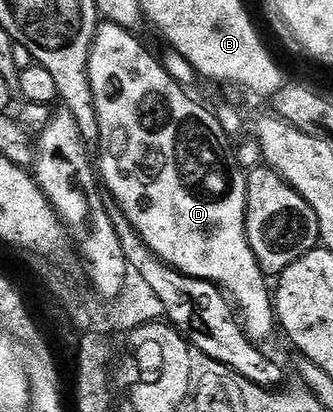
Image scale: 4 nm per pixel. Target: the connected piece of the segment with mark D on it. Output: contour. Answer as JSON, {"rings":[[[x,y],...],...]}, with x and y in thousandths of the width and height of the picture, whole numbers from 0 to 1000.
{"rings":[[[315,49],[294,61],[291,83],[273,107],[264,175],[285,272],[297,291],[297,330],[285,347],[285,403],[297,415],[300,439],[309,444],[324,478],[348,490],[351,502],[375,517],[381,534],[441,592],[441,602],[453,602],[453,612],[465,612],[474,626],[486,626],[502,643],[523,646],[538,660],[577,675],[607,675],[664,697],[667,706],[706,735],[709,750],[730,774],[736,813],[757,830],[796,835],[796,828],[820,811],[820,791],[826,801],[826,733],[814,721],[811,697],[808,704],[796,697],[802,670],[778,650],[778,641],[766,631],[766,612],[754,612],[736,561],[736,498],[742,495],[742,447],[748,444],[739,405],[730,408],[712,396],[712,383],[700,376],[703,347],[676,325],[643,269],[631,260],[601,257],[568,231],[577,226],[559,211],[544,209],[505,182],[505,175],[492,170],[486,143],[474,133],[459,133],[405,85],[411,83],[396,70],[375,70],[351,56]]]}

